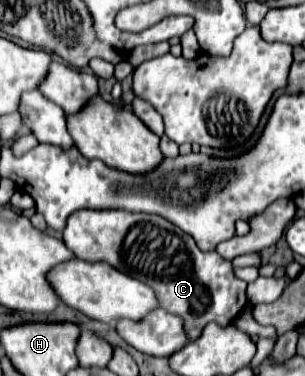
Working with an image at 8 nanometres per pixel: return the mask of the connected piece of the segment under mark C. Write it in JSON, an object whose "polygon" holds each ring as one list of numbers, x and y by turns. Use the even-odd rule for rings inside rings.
{"polygon":[[78,210,66,222,64,242,76,258,88,262,104,260,124,274,130,274,132,278,146,280,154,294,158,294,158,302,162,302,162,308,170,314,178,314,182,322,186,322,188,340,196,340,208,322,216,322,220,326,230,324,246,306,246,282,234,276,232,262,224,260,216,252,202,252,190,234,182,232,178,226,160,216,136,214,126,210]]}

